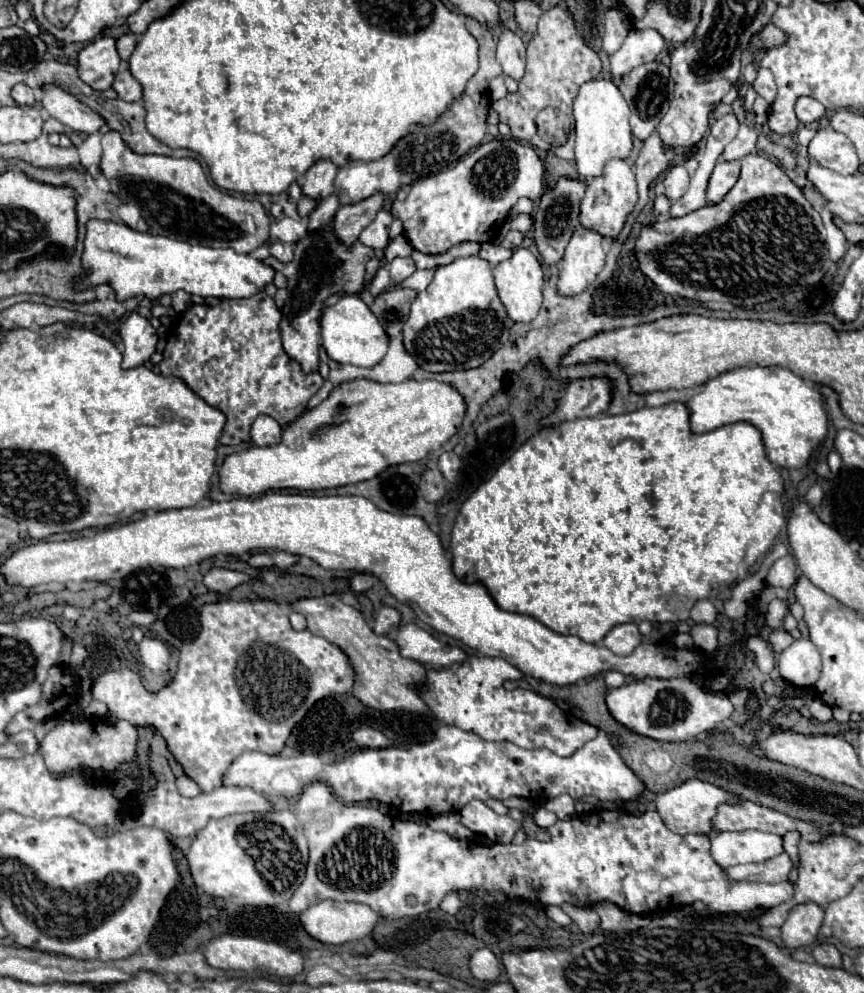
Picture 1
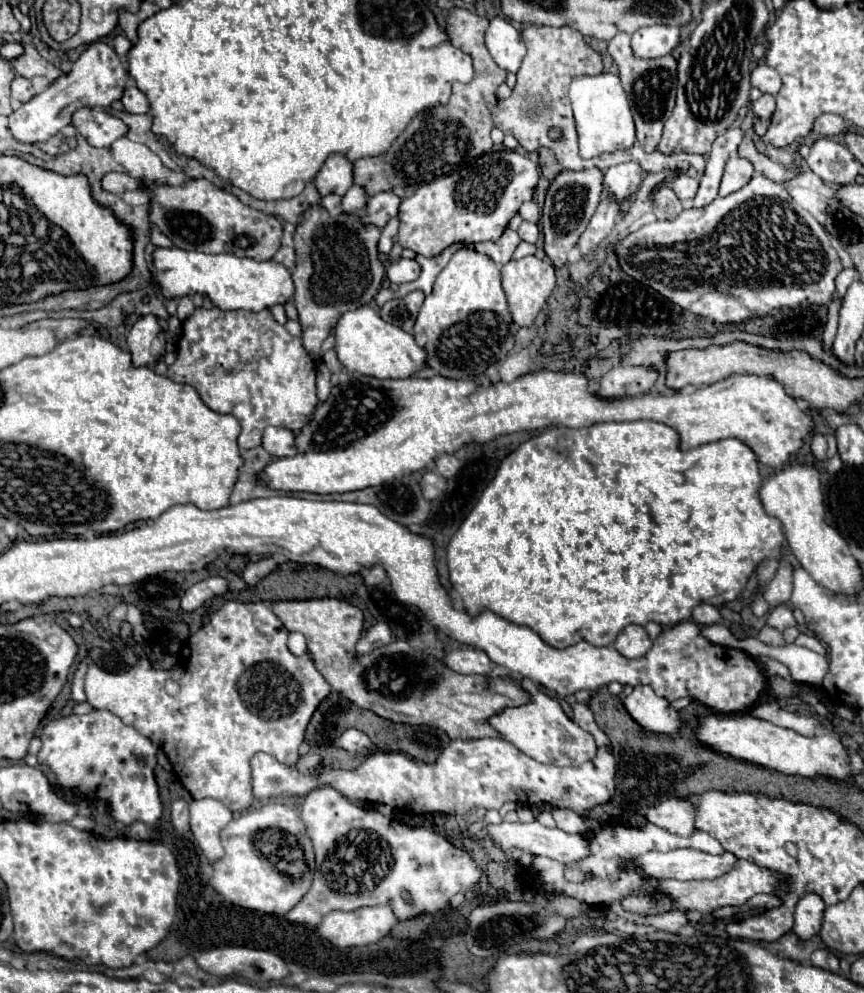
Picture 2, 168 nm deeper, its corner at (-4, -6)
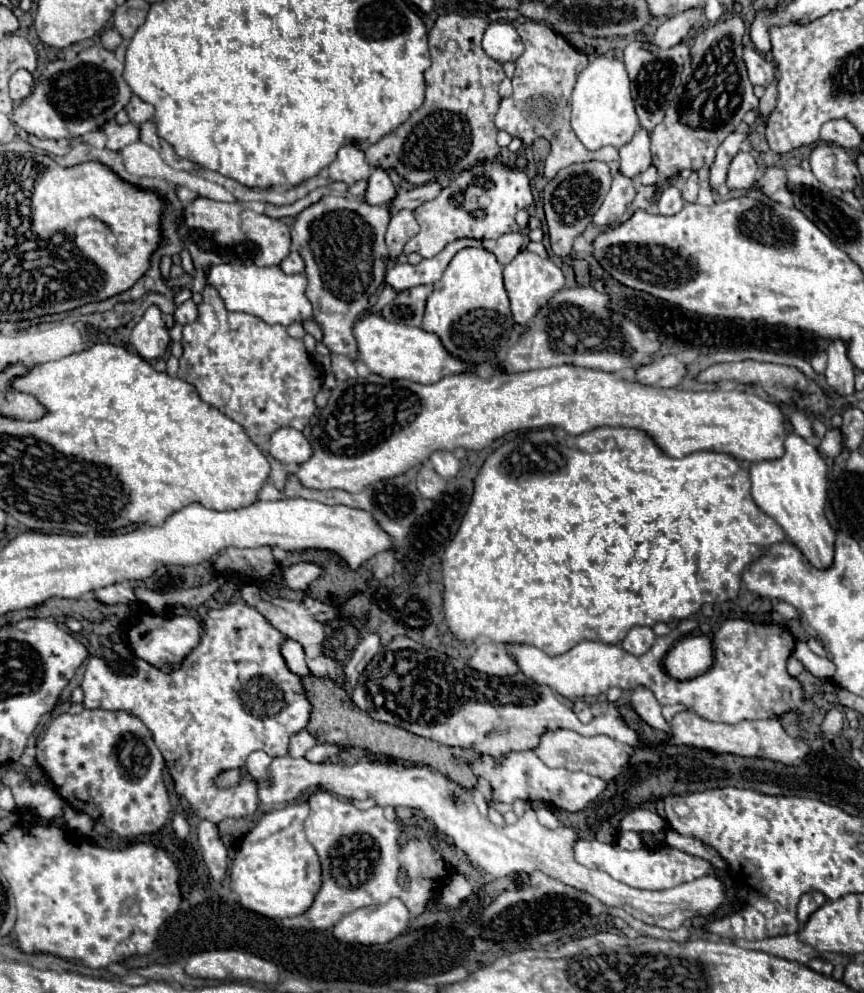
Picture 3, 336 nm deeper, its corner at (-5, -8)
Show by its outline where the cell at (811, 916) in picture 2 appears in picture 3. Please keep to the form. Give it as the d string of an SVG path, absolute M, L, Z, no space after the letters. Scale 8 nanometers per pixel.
M806 892L800 902L798 902L798 922L800 926L804 926L808 922L808 918L822 906L826 904L826 896L822 892Z

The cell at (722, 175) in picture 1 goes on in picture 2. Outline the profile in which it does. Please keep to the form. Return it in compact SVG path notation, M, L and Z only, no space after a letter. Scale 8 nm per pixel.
M733 156L729 158L727 166L725 166L725 174L721 180L721 188L719 188L719 196L727 196L731 192L737 192L739 188L743 188L751 176L753 176L755 168L749 160L741 158L741 156Z

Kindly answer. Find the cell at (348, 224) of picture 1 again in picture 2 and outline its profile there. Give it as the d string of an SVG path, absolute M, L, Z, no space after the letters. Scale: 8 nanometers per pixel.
M379 192L379 194L369 198L367 210L363 212L361 218L363 218L365 224L373 222L375 226L383 228L389 222L389 218L397 216L399 204L401 204L401 198L395 196L393 192Z

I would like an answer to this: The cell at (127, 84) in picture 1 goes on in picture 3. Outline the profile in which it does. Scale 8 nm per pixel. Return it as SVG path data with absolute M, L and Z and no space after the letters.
M132 96L132 100L130 100L128 106L126 106L126 112L128 112L128 116L130 116L130 122L142 124L142 122L152 120L152 116L154 116L154 106L148 104L148 102L144 102L144 100L140 100L138 96Z

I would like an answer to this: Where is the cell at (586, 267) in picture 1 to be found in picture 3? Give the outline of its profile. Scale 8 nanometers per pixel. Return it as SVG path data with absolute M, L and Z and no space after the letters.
M616 172L610 192L606 194L600 210L594 214L594 226L610 226L612 222L618 222L634 200L634 194L636 190L632 180L626 180L620 172Z

